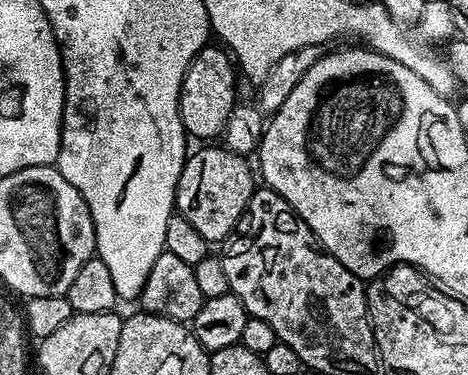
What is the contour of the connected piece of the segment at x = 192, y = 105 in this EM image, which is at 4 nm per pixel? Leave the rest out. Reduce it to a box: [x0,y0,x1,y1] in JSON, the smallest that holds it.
[178,45,238,140]

